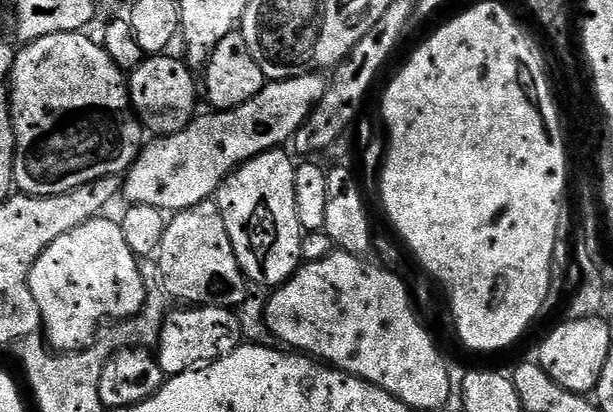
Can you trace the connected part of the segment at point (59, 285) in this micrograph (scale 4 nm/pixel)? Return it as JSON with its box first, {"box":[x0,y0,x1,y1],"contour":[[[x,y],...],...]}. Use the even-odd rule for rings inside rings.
{"box":[30,218,146,352],"contour":[[[95,218],[76,226],[76,230],[68,230],[68,234],[60,234],[60,238],[45,248],[32,266],[30,293],[42,315],[41,327],[51,349],[81,352],[93,344],[95,336],[107,322],[137,317],[145,309],[142,307],[146,304],[146,284],[138,269],[139,257],[128,250],[128,241],[124,239],[121,223],[117,219],[106,219]]]}

